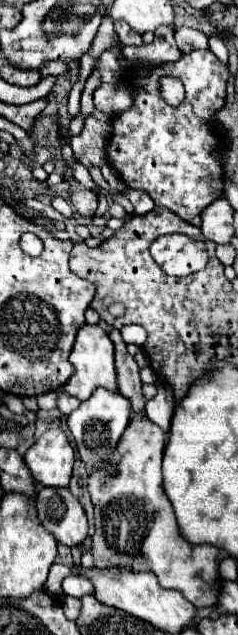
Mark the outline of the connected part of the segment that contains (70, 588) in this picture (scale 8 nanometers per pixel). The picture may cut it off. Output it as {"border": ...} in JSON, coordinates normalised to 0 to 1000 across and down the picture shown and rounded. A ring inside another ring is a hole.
{"border":[[[290,906],[265,915],[265,931],[273,931],[273,937],[298,937],[298,940],[391,937],[391,921],[382,921],[382,915],[357,915],[357,909],[340,909],[340,906]]]}

